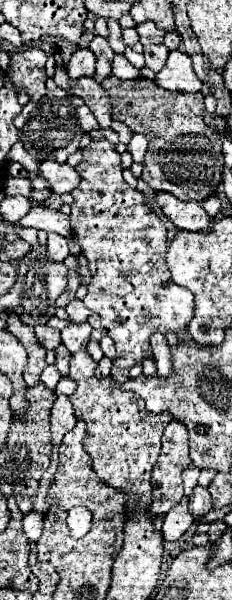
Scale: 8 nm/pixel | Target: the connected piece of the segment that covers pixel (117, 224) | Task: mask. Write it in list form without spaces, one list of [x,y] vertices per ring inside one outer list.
[[[106,138],[92,140],[90,146],[88,146],[86,150],[82,150],[82,154],[84,154],[84,158],[82,158],[82,162],[76,166],[78,174],[82,176],[82,182],[80,182],[80,186],[72,192],[74,204],[72,204],[72,212],[70,212],[72,232],[74,232],[74,236],[80,240],[82,254],[84,254],[86,260],[88,260],[88,270],[90,270],[90,276],[92,276],[92,280],[90,280],[90,284],[88,284],[88,294],[86,294],[86,298],[84,298],[82,302],[84,302],[84,306],[86,306],[88,310],[96,312],[96,314],[102,318],[102,330],[104,330],[104,334],[110,336],[110,338],[114,340],[114,344],[116,344],[116,352],[118,352],[118,354],[116,354],[116,360],[112,362],[112,372],[110,372],[110,376],[112,376],[118,384],[122,384],[122,382],[128,380],[128,370],[130,370],[136,362],[142,362],[142,358],[148,354],[148,350],[150,350],[150,348],[148,348],[148,338],[150,338],[152,332],[176,332],[176,334],[180,334],[180,332],[186,330],[186,326],[188,326],[188,322],[190,322],[190,318],[192,318],[194,298],[192,298],[192,292],[188,292],[188,290],[184,290],[184,288],[180,288],[180,286],[176,286],[176,284],[172,282],[172,278],[170,278],[170,274],[168,274],[168,266],[166,266],[166,250],[168,250],[166,226],[164,226],[164,222],[154,214],[154,210],[152,210],[150,204],[146,202],[144,194],[138,192],[138,190],[134,190],[134,188],[130,188],[130,186],[124,182],[124,178],[122,178],[122,168],[120,168],[120,154],[114,150],[114,144],[110,144]]]

